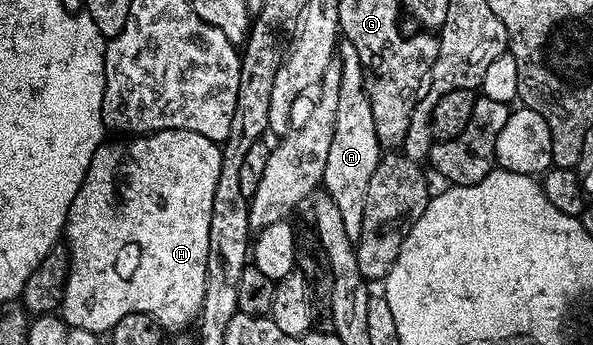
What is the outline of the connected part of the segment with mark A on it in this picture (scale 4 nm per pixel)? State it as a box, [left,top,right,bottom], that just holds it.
[322,39,381,242]

